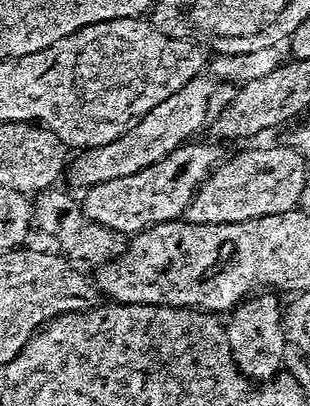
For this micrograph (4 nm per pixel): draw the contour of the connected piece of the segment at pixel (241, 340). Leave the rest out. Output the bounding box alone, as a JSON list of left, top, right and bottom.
[226,293,288,381]

